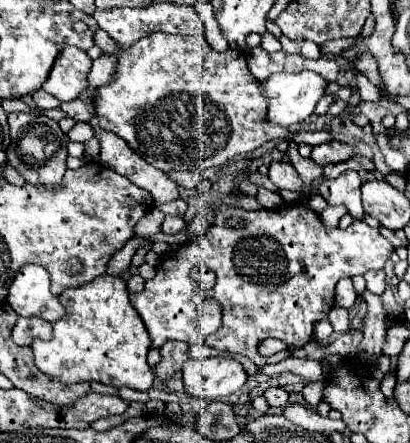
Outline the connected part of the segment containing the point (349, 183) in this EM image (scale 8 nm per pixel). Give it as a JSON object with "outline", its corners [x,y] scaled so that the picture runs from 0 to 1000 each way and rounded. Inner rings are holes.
{"outline":[[[844,386],[820,404],[800,404],[800,413],[756,418],[746,427],[746,436],[683,431],[683,440],[702,458],[732,458],[737,449],[776,436],[800,454],[800,463],[844,463],[849,481],[863,494],[883,494],[888,476],[883,476],[883,463],[878,463],[878,418],[883,418],[883,409],[873,400],[873,386]]]}

